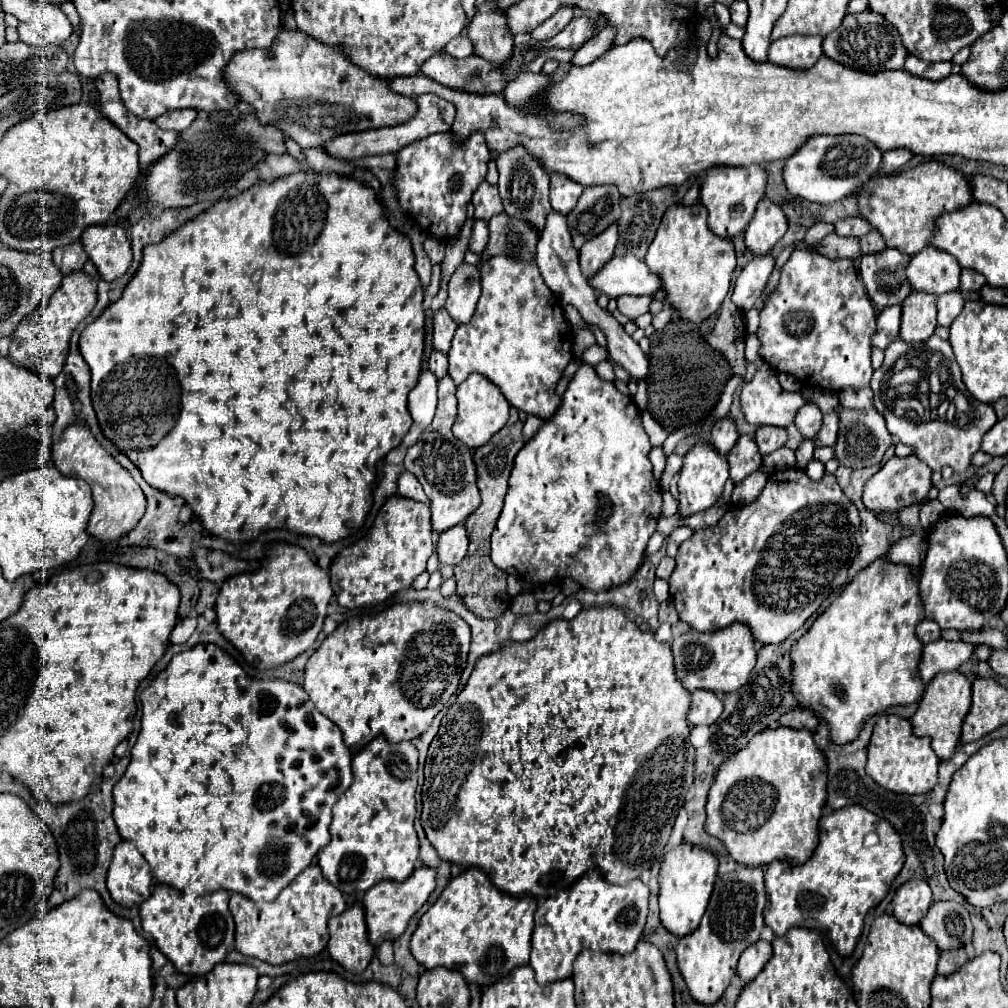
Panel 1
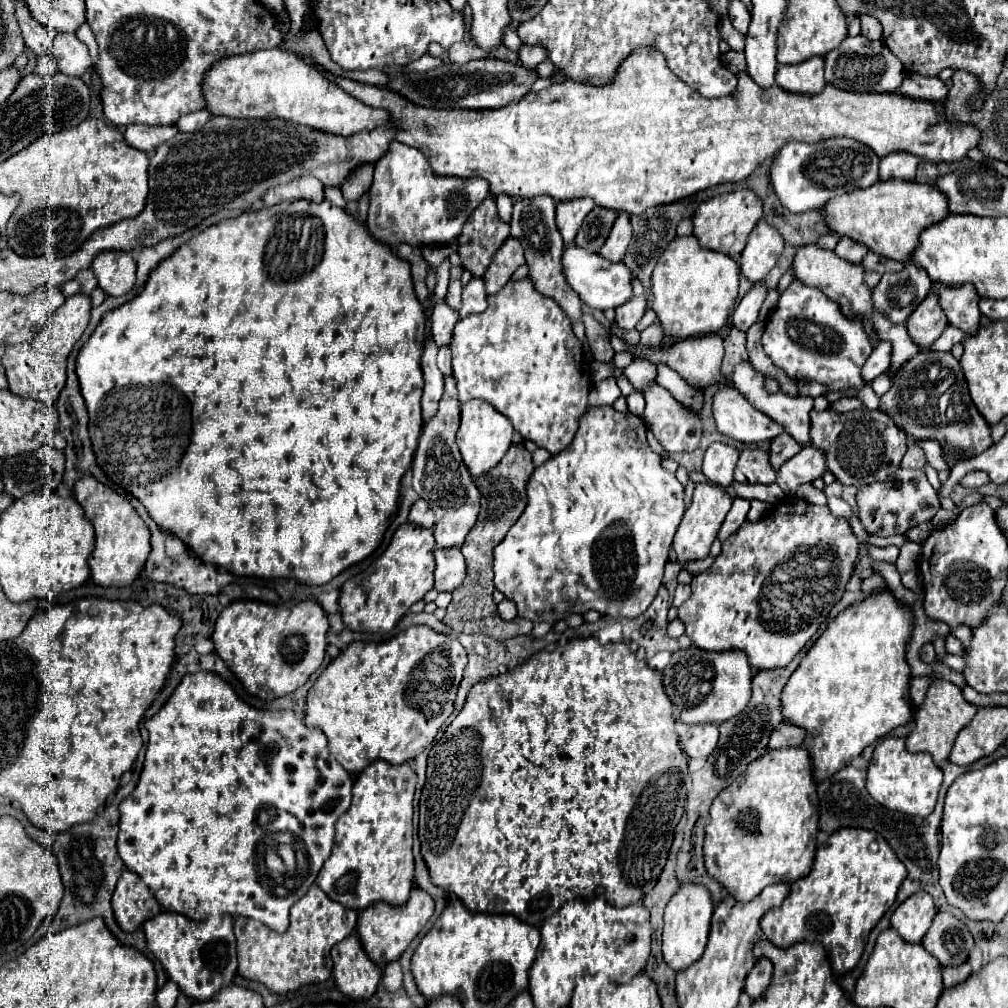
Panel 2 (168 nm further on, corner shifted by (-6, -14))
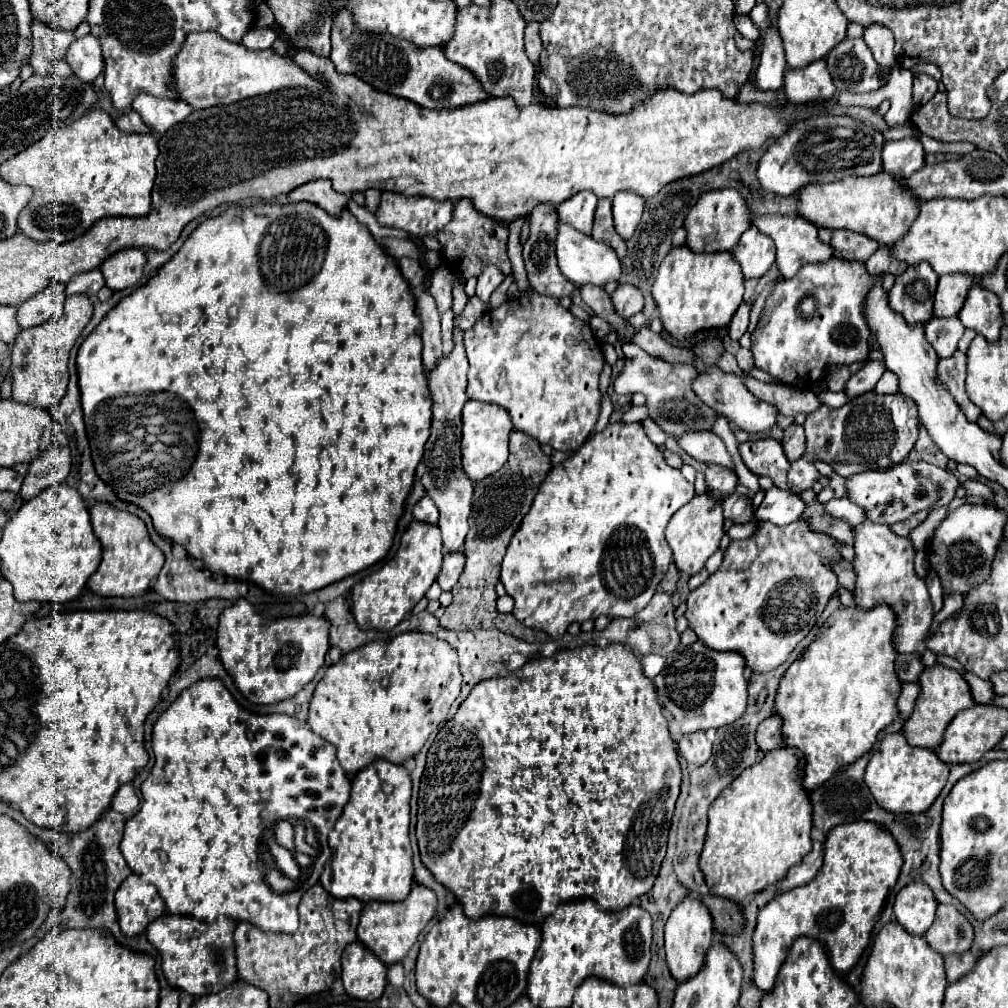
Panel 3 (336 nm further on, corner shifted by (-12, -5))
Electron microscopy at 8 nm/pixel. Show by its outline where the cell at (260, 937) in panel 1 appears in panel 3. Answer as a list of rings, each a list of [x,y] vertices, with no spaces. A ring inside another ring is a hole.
[[[314,884],[300,900],[300,928],[294,934],[264,932],[250,922],[238,922],[234,932],[238,974],[248,984],[268,992],[270,1004],[288,1002],[292,996],[322,992],[340,976],[340,954],[344,946],[356,940],[356,922],[360,920],[362,902],[356,898],[332,898],[320,884]]]

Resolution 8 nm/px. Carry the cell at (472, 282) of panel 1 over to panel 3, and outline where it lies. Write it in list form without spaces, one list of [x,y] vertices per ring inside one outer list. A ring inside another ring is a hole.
[[[486,266],[486,268],[480,272],[480,276],[478,276],[476,296],[478,296],[484,304],[488,304],[492,292],[502,284],[502,280],[504,280],[504,274],[502,274],[496,266]]]

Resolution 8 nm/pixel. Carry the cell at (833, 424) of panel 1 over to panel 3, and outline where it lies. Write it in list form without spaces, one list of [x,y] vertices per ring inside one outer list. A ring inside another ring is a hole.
[[[806,456],[794,460],[792,466],[790,466],[790,472],[788,472],[788,482],[792,482],[792,492],[796,492],[798,488],[800,490],[812,488],[812,484],[818,478],[820,478],[820,472],[816,470],[814,460],[810,460]]]

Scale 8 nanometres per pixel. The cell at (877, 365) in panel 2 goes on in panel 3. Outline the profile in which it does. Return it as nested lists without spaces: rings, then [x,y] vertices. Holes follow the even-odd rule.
[[[868,360],[864,362],[864,366],[850,376],[848,384],[846,384],[846,392],[848,396],[860,396],[862,392],[868,392],[876,386],[876,382],[880,380],[880,376],[884,374],[884,362],[882,360]]]

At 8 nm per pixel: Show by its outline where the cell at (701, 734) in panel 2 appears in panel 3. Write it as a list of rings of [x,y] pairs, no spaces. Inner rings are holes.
[[[698,730],[698,732],[690,732],[690,734],[682,734],[682,738],[678,742],[678,750],[686,762],[694,762],[700,766],[710,758],[712,742],[708,740],[704,730]]]

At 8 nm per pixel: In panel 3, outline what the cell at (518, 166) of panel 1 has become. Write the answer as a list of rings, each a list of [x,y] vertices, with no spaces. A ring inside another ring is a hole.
[[[538,204],[534,206],[534,210],[528,216],[528,226],[530,226],[530,238],[524,244],[524,264],[526,264],[526,272],[528,272],[528,282],[530,286],[544,296],[550,298],[564,298],[570,296],[576,286],[572,286],[572,282],[568,282],[558,266],[556,266],[556,232],[558,232],[558,214],[556,214],[556,206],[548,206],[548,204]]]

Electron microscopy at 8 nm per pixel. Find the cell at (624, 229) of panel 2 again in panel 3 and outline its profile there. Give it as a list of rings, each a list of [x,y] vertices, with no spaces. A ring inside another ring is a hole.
[[[616,194],[612,200],[612,210],[614,210],[614,228],[620,234],[622,240],[632,238],[644,210],[644,198],[636,194]]]

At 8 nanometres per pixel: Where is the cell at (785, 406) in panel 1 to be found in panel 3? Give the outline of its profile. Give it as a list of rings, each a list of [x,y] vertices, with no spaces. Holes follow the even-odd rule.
[[[720,368],[710,370],[708,374],[698,374],[696,386],[692,386],[696,394],[700,394],[702,402],[706,402],[710,408],[714,408],[718,414],[726,416],[736,428],[744,432],[766,432],[774,426],[778,426],[778,408],[774,404],[768,404],[764,400],[758,400],[738,376],[726,374]]]

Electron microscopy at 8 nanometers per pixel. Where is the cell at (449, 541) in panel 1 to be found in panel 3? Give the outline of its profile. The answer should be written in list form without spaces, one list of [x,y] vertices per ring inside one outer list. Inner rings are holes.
[[[450,552],[444,556],[444,562],[438,574],[438,584],[442,586],[442,590],[452,590],[452,586],[458,582],[464,570],[464,564],[466,564],[464,552]]]

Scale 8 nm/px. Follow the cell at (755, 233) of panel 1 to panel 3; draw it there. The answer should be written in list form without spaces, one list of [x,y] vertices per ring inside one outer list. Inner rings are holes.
[[[750,226],[742,234],[732,254],[740,262],[744,278],[762,278],[776,262],[776,248],[772,238],[764,236],[756,226]]]

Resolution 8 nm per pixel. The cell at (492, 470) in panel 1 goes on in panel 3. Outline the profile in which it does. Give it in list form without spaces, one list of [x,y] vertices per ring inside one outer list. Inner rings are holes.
[[[514,430],[510,434],[510,458],[500,468],[500,472],[480,480],[474,484],[474,512],[472,512],[472,526],[468,538],[464,542],[466,554],[466,568],[452,588],[454,600],[446,608],[444,616],[440,618],[440,626],[448,630],[474,630],[474,628],[498,628],[506,634],[522,638],[526,642],[544,642],[548,638],[546,632],[538,632],[534,628],[516,622],[514,616],[502,614],[496,610],[496,584],[500,580],[500,564],[506,552],[506,546],[514,532],[518,530],[522,518],[530,510],[530,504],[538,492],[540,482],[550,470],[550,458],[542,452],[538,440],[530,438],[528,434]]]

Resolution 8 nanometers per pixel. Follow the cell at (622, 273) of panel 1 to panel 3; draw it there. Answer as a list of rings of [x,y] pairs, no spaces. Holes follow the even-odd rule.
[[[560,224],[558,226],[558,240],[556,240],[558,248],[556,248],[556,256],[558,256],[558,266],[560,266],[560,272],[570,280],[574,282],[578,288],[586,286],[586,284],[592,284],[592,286],[600,286],[604,288],[608,282],[618,282],[620,280],[620,260],[614,252],[612,246],[604,244],[604,242],[598,242],[586,234],[580,234],[578,230],[572,230],[570,226],[564,226]]]

